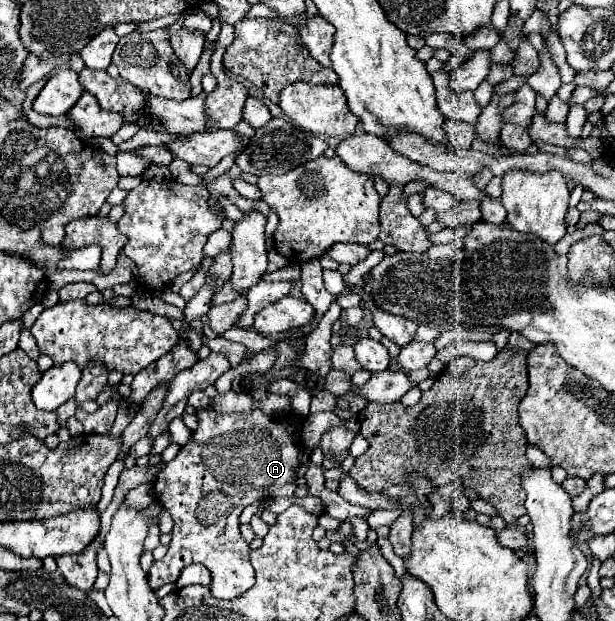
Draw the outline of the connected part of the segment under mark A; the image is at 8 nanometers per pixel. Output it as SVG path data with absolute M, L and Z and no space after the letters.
M253 409L253 411L247 411L247 413L231 413L231 415L215 415L215 413L197 413L197 419L199 419L199 429L191 435L191 441L181 447L181 451L177 453L177 457L169 463L165 463L165 467L161 469L161 473L157 475L155 479L155 485L153 485L153 493L157 497L157 501L161 501L161 505L171 513L173 517L173 539L169 543L169 549L165 553L165 557L161 561L153 561L153 567L149 571L149 585L151 589L159 589L161 585L165 583L175 583L181 575L181 571L187 567L187 565L193 565L193 563L201 563L205 567L209 567L211 575L213 575L213 581L211 581L211 595L219 597L219 599L235 599L239 595L243 595L255 581L253 577L253 567L249 563L249 545L241 537L239 530L239 515L241 511L249 505L249 503L255 503L255 501L265 501L265 499L291 499L293 505L299 505L299 507L305 507L305 511L311 511L313 515L323 515L323 501L319 497L305 497L305 499L299 499L295 497L295 487L297 487L297 469L299 469L299 421L297 417L293 417L291 413L287 415L281 415L281 417L271 417L267 415L265 411L261 409Z

